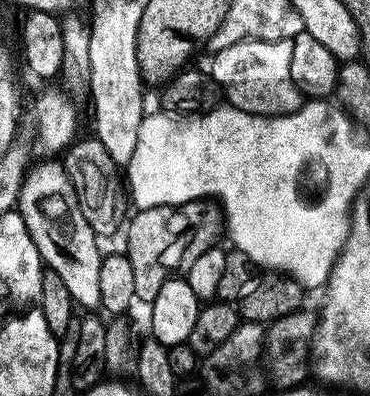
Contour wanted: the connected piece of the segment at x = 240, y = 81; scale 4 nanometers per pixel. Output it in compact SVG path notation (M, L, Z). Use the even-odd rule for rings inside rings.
M292 40L240 41L226 49L216 50L213 56L211 76L223 90L223 97L234 109L242 109L260 117L274 117L278 114L279 101L287 100L296 92L296 85L290 77Z

